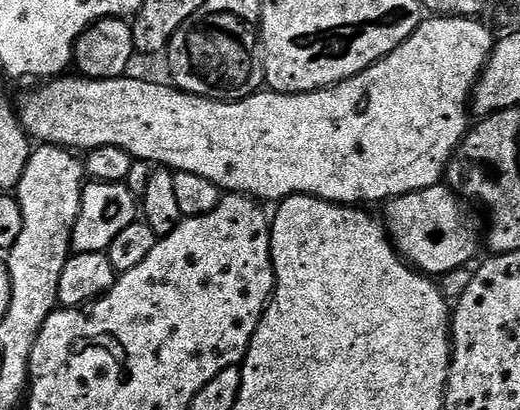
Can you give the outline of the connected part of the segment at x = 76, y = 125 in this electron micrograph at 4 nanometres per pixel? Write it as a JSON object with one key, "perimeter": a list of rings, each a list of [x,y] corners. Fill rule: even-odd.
{"perimeter":[[[427,17],[421,26],[412,33],[393,53],[389,53],[384,59],[379,59],[369,69],[349,77],[332,87],[322,87],[319,91],[310,91],[300,95],[286,95],[280,91],[260,89],[254,95],[244,99],[203,99],[199,95],[189,95],[186,91],[179,90],[174,85],[166,87],[163,83],[150,83],[147,79],[89,79],[86,77],[60,77],[47,82],[36,91],[31,91],[23,100],[18,100],[17,114],[24,131],[32,140],[52,147],[65,147],[74,149],[79,153],[92,151],[95,147],[116,147],[125,149],[131,154],[132,160],[150,161],[163,169],[172,172],[184,171],[197,174],[199,177],[208,178],[209,181],[223,193],[237,195],[249,195],[256,201],[263,199],[275,199],[282,201],[290,195],[314,195],[316,199],[328,199],[330,203],[346,203],[348,205],[371,205],[367,203],[382,204],[388,199],[396,199],[398,195],[413,193],[421,189],[429,189],[436,186],[444,178],[447,163],[455,154],[456,149],[467,136],[469,123],[469,100],[471,91],[479,82],[483,70],[492,51],[495,50],[496,36],[491,36],[491,31],[485,24],[479,23],[475,17]]]}

